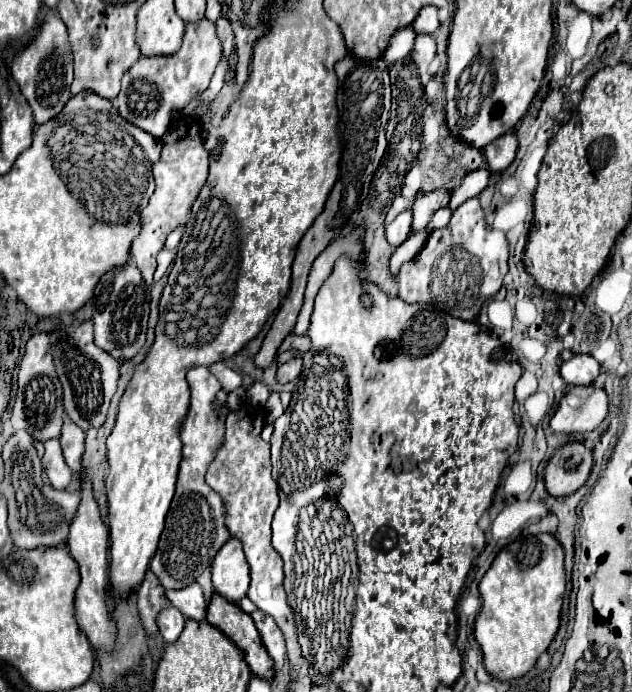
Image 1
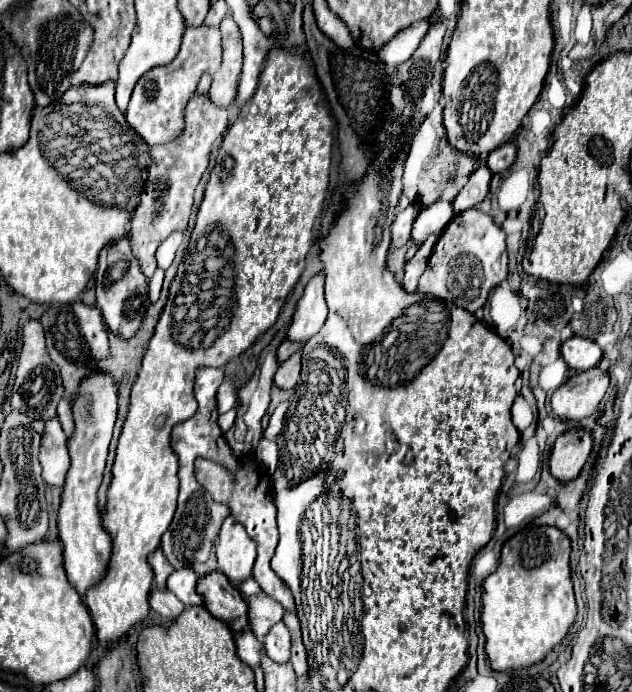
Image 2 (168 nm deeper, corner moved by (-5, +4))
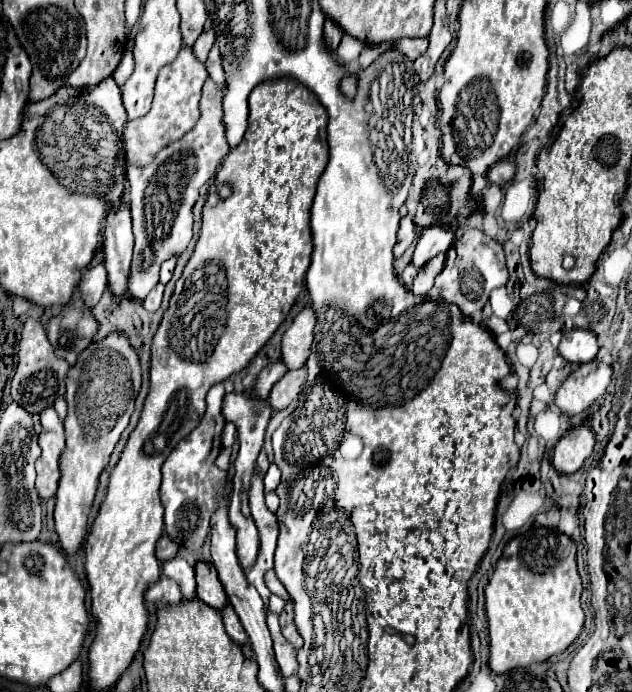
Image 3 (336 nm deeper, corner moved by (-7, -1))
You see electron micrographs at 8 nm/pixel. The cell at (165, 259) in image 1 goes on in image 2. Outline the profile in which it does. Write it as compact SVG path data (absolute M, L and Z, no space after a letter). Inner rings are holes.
M156 269L154 277L152 277L152 279L150 279L150 283L148 283L148 297L150 297L150 303L156 303L156 301L158 301L158 297L160 297L162 279L164 279L164 271L162 271L162 269Z

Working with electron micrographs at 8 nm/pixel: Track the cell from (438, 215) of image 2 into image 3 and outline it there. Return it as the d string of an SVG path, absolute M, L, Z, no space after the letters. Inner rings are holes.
M432 224L422 230L422 236L416 244L412 264L416 268L422 268L430 258L434 258L440 252L446 252L454 240L452 226L446 224Z

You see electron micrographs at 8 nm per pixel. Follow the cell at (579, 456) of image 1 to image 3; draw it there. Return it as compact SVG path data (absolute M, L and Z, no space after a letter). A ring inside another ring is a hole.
M588 426L568 430L552 450L552 466L560 474L574 474L590 458L594 444L594 432Z

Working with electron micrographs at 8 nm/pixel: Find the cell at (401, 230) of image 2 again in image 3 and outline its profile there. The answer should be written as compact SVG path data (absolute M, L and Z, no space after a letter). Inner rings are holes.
M404 216L402 220L400 220L400 228L398 228L398 242L396 242L396 246L394 246L394 256L396 258L400 258L404 252L406 252L406 248L416 240L416 224L414 224L414 220L412 220L412 216Z

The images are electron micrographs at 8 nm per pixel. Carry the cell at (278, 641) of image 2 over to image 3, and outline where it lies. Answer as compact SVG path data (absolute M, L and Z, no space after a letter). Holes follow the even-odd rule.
M270 614L268 616L268 630L272 634L274 640L274 652L276 652L276 662L280 666L282 676L290 676L298 670L298 662L296 662L296 648L282 636L280 624L278 624L278 616Z

